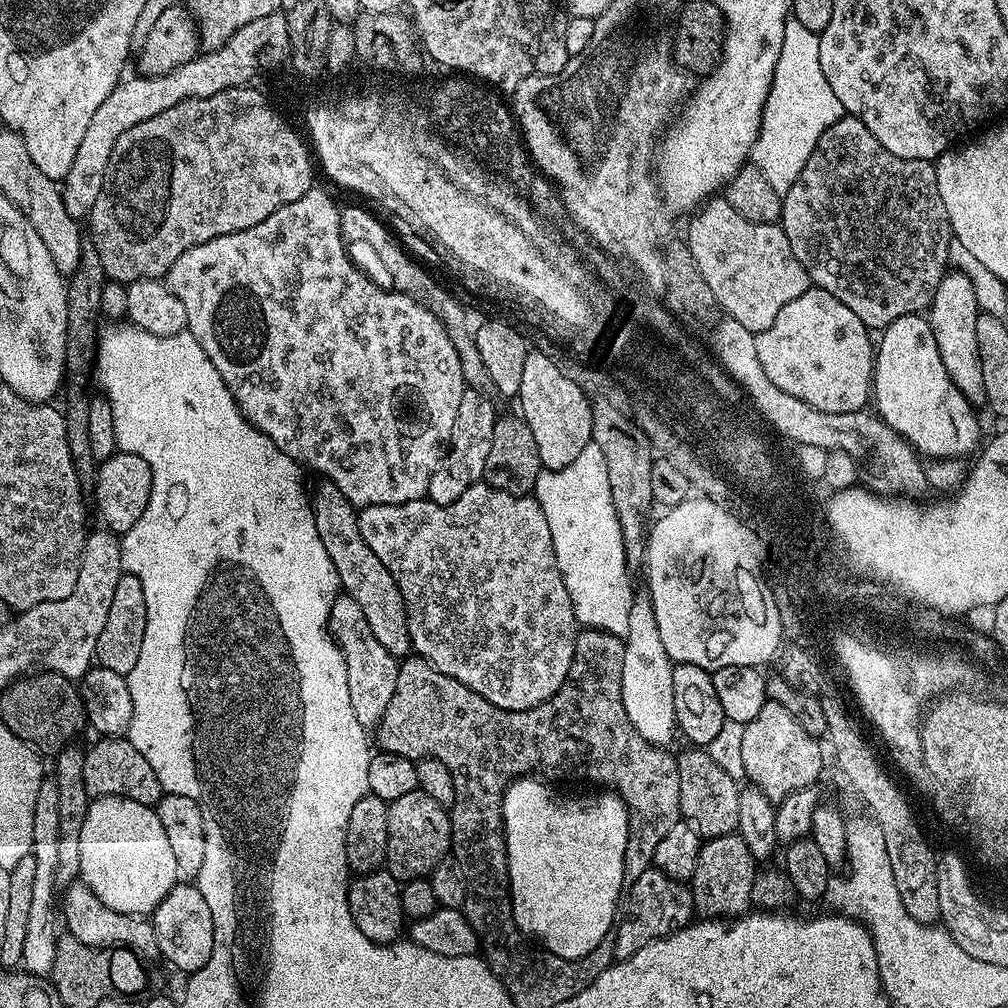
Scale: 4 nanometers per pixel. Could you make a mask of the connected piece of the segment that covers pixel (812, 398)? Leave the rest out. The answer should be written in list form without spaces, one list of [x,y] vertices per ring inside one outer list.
[[[810,286],[794,302],[782,306],[778,310],[778,318],[766,329],[756,333],[756,345],[758,346],[758,362],[762,362],[762,370],[766,370],[766,378],[778,386],[778,390],[784,390],[786,394],[792,394],[802,402],[814,406],[823,412],[830,414],[846,414],[858,412],[869,403],[872,394],[872,361],[874,359],[874,340],[870,337],[870,330],[850,310],[834,298],[834,294],[826,294],[826,290]]]

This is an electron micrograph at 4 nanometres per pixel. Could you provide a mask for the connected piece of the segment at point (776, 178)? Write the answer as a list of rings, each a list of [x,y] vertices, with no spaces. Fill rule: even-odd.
[[[790,18],[784,27],[782,34],[782,54],[778,54],[778,66],[774,66],[774,78],[770,86],[770,94],[766,98],[766,106],[762,114],[762,122],[758,130],[758,136],[752,146],[751,163],[755,167],[762,168],[766,174],[766,182],[774,186],[774,190],[780,193],[788,191],[788,186],[793,184],[798,174],[802,174],[802,166],[806,166],[806,158],[818,146],[818,138],[834,122],[845,115],[842,102],[834,98],[834,90],[830,90],[830,82],[826,82],[826,74],[822,74],[822,66],[818,62],[818,46],[820,38],[817,33],[806,30],[802,22]]]

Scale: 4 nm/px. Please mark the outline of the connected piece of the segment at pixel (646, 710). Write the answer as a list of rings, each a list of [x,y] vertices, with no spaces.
[[[640,590],[633,595],[630,606],[630,630],[623,636],[624,661],[622,662],[622,706],[630,726],[638,730],[646,742],[657,746],[671,745],[672,735],[677,735],[674,714],[674,661],[662,646],[662,634],[658,634],[658,622],[654,619],[654,606],[647,591]]]

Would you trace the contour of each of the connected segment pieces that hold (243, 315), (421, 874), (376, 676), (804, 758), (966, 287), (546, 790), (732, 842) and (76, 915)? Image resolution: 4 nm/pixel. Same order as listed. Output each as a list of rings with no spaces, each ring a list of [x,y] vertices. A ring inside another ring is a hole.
[[[314,186],[309,192],[302,194],[302,198],[298,198],[298,202],[290,202],[286,206],[274,210],[274,214],[270,214],[270,218],[262,218],[262,222],[258,222],[258,226],[250,226],[246,230],[238,230],[234,234],[219,236],[210,242],[202,242],[202,246],[194,246],[190,250],[186,250],[186,254],[182,254],[182,258],[178,258],[178,262],[174,262],[174,266],[170,266],[166,283],[168,289],[174,294],[174,298],[178,298],[178,302],[182,302],[182,306],[186,306],[186,318],[188,319],[187,331],[194,334],[198,346],[202,346],[202,350],[206,350],[210,362],[214,362],[218,374],[222,374],[222,378],[228,383],[228,389],[238,406],[238,410],[259,432],[266,434],[266,438],[270,438],[270,442],[274,442],[274,446],[278,446],[278,450],[285,452],[297,464],[304,466],[308,463],[314,471],[321,472],[319,475],[323,479],[333,483],[345,498],[348,499],[349,503],[355,506],[363,506],[365,504],[405,504],[411,500],[421,499],[427,493],[428,487],[430,486],[430,478],[435,474],[442,459],[442,449],[452,439],[454,418],[458,418],[458,406],[462,403],[462,394],[466,387],[462,364],[459,362],[459,353],[454,348],[454,342],[451,341],[450,334],[443,321],[430,308],[425,307],[420,301],[412,299],[406,293],[389,290],[388,288],[387,292],[386,289],[379,288],[374,281],[367,280],[352,265],[352,260],[348,257],[348,252],[344,249],[344,246],[346,246],[345,241],[338,235],[338,205],[336,206],[335,202],[320,189],[320,186]]]
[[[414,791],[391,801],[386,818],[388,859],[386,870],[401,882],[431,877],[442,857],[449,855],[452,847],[452,822],[449,809],[444,808],[430,794]]]
[[[345,594],[340,598],[328,612],[328,631],[346,662],[346,686],[350,690],[350,706],[354,706],[354,718],[358,718],[365,730],[372,730],[380,723],[382,714],[386,714],[390,698],[394,698],[394,686],[398,686],[400,665],[378,639],[374,638],[358,602]]]
[[[768,700],[758,710],[757,716],[743,725],[740,732],[740,764],[749,776],[751,787],[762,790],[766,798],[773,802],[784,800],[791,792],[799,788],[813,787],[824,768],[824,752],[820,749],[821,741],[806,734],[798,722],[794,722],[786,706]]]
[[[957,270],[945,271],[942,282],[938,282],[938,290],[932,299],[932,306],[927,313],[930,326],[934,330],[934,342],[938,342],[938,354],[942,354],[942,366],[946,366],[946,374],[962,390],[962,394],[973,406],[980,406],[985,403],[984,383],[982,382],[982,358],[978,354],[978,318],[981,308],[974,294],[974,285],[970,278]]]
[[[521,778],[513,780],[504,790],[504,801],[502,802],[502,818],[504,819],[504,845],[506,846],[506,854],[508,855],[508,891],[512,893],[512,917],[516,920],[517,928],[521,929],[525,937],[531,938],[533,941],[539,942],[548,951],[558,954],[567,960],[577,960],[586,954],[590,954],[590,950],[601,947],[609,939],[610,933],[614,928],[614,921],[618,916],[618,905],[622,900],[622,893],[625,891],[626,885],[624,882],[624,859],[626,858],[626,842],[628,841],[628,807],[624,804],[621,796],[617,796],[611,790],[596,790],[593,796],[576,796],[571,800],[568,796],[563,796],[560,792],[555,792],[551,783],[545,782],[540,778]]]
[[[736,832],[704,840],[698,854],[698,866],[690,881],[695,915],[700,918],[735,918],[752,908],[750,886],[754,886],[758,862],[750,854],[750,846]]]
[[[73,882],[62,892],[62,924],[67,935],[78,938],[78,942],[86,942],[86,946],[95,948],[129,948],[133,957],[151,962],[160,956],[158,938],[154,938],[154,926],[148,916],[122,914],[118,910],[110,910],[83,882]]]

